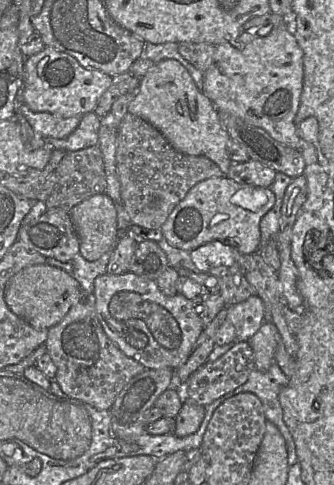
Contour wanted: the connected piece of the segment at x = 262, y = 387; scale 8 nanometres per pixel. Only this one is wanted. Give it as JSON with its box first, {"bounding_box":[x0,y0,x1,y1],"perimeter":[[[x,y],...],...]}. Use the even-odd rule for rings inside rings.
{"bounding_box":[200,362,298,466],"perimeter":[[[276,362],[271,365],[267,372],[260,372],[255,368],[251,371],[244,385],[206,406],[205,416],[200,426],[206,426],[206,429],[215,410],[225,401],[242,393],[253,393],[262,402],[266,419],[276,425],[283,435],[288,451],[288,464],[292,466],[298,462],[296,446],[284,421],[283,410],[279,401],[279,393],[288,382],[289,378]]]}

